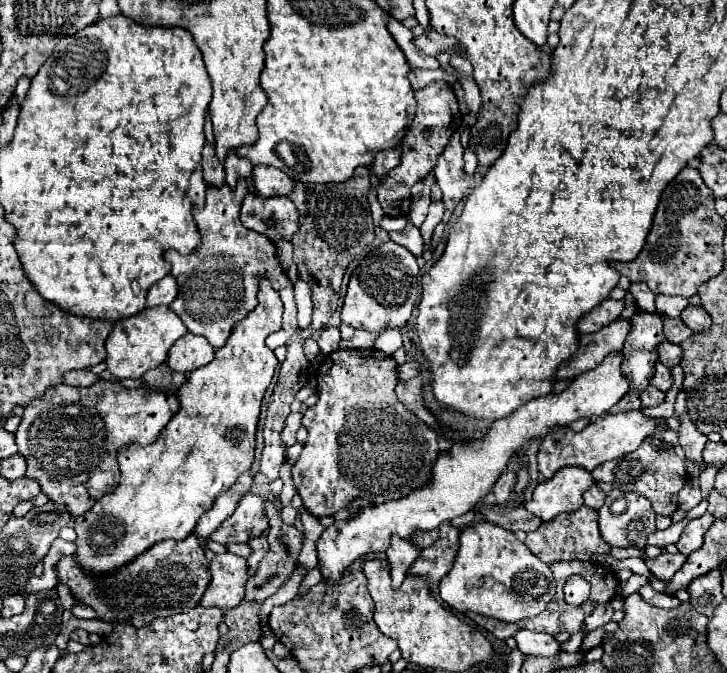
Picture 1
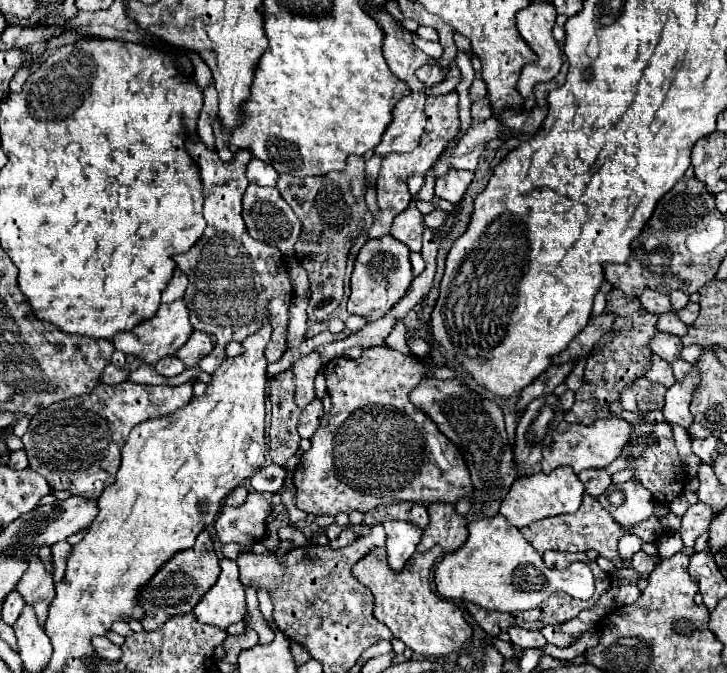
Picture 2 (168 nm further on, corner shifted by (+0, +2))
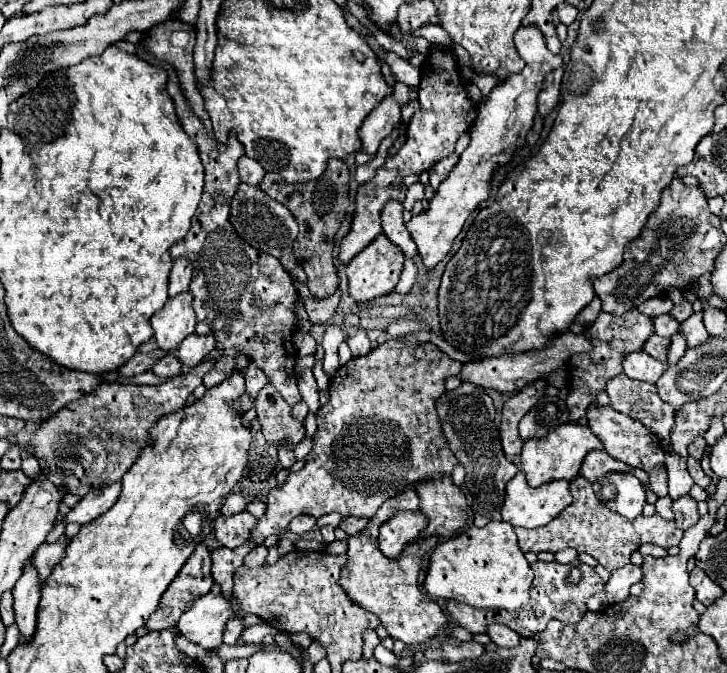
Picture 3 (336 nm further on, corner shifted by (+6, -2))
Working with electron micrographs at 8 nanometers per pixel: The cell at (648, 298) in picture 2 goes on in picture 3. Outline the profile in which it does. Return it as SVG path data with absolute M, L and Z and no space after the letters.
M663 294L663 296L655 296L655 298L649 298L647 302L643 302L641 306L637 306L637 310L649 318L657 318L657 316L663 316L663 314L669 314L673 308L673 302Z

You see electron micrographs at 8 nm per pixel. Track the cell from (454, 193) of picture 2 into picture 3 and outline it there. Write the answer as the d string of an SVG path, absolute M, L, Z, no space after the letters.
M451 154L449 158L443 158L441 162L437 162L431 170L429 170L429 176L431 176L431 188L437 192L439 190L439 184L447 178L447 174L453 170L453 166L457 164L457 160L459 160L459 154Z

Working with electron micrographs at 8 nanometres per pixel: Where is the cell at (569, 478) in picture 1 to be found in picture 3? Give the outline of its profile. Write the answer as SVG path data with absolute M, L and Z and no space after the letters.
M519 470L507 484L507 496L501 506L501 516L511 526L537 528L537 526L549 524L555 516L559 516L571 504L571 500L573 498L571 498L571 490L569 490L569 480L551 480L547 484L533 488L533 486L529 486L527 476Z

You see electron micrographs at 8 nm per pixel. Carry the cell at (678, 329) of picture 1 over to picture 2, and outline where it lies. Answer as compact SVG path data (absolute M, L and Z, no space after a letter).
M675 312L661 314L657 328L659 328L659 332L667 332L667 334L675 334L675 336L683 336L687 332L687 326L679 320L679 316Z

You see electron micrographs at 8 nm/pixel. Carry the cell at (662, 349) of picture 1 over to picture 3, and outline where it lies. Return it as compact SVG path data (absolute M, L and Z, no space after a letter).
M653 334L647 342L645 342L645 352L649 356L653 356L655 360L661 360L661 362L667 362L667 352L669 352L669 344L671 344L671 338L663 338L663 336L657 336Z

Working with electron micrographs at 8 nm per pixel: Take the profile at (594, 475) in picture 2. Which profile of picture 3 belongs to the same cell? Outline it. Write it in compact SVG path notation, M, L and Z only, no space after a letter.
M589 452L589 456L585 456L583 460L579 476L593 482L599 480L601 476L607 476L609 472L635 472L635 468L629 468L619 460L613 460L607 452Z

